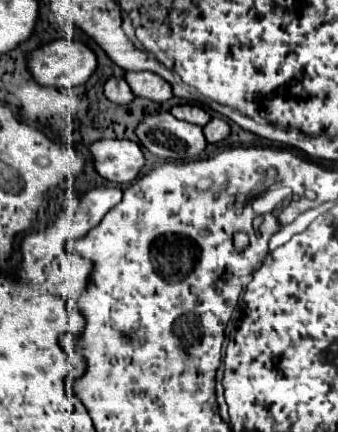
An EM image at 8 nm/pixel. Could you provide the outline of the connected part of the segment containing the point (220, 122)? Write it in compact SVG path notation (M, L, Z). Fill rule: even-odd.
M212 119L206 127L204 127L204 135L208 143L216 143L222 141L230 135L230 125L224 119Z

